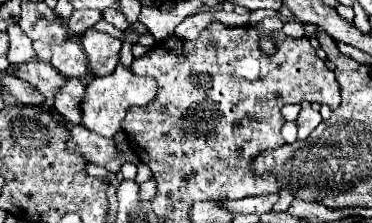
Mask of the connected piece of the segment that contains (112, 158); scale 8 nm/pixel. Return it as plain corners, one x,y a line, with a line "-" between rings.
60,113
58,117
60,117
58,123
68,131
66,147
70,153
80,153
86,161
102,165
112,173
118,173
124,163
134,163
134,165
140,163
138,155
132,149
120,151
116,149
116,143
112,139
106,139
102,135
92,135
92,131
88,131
78,123
68,121

